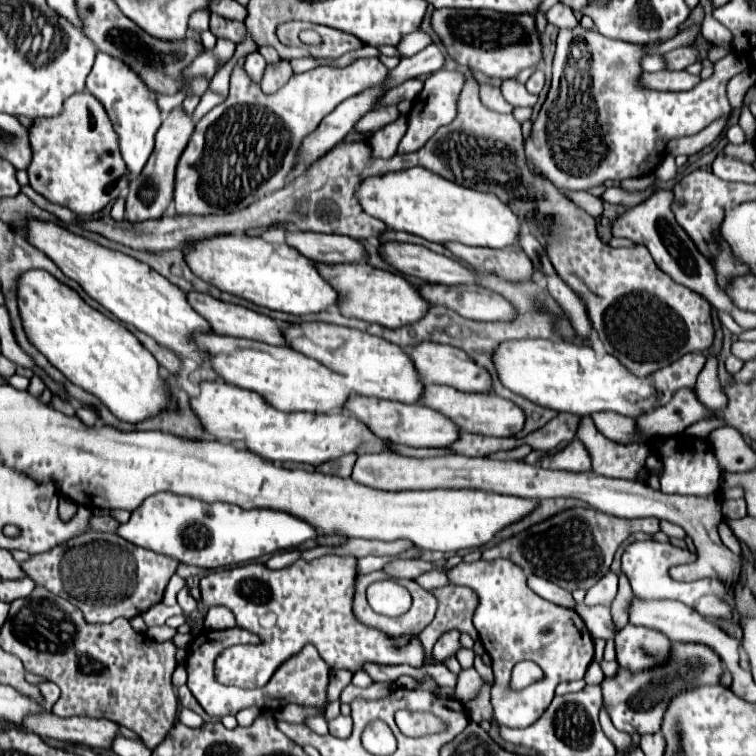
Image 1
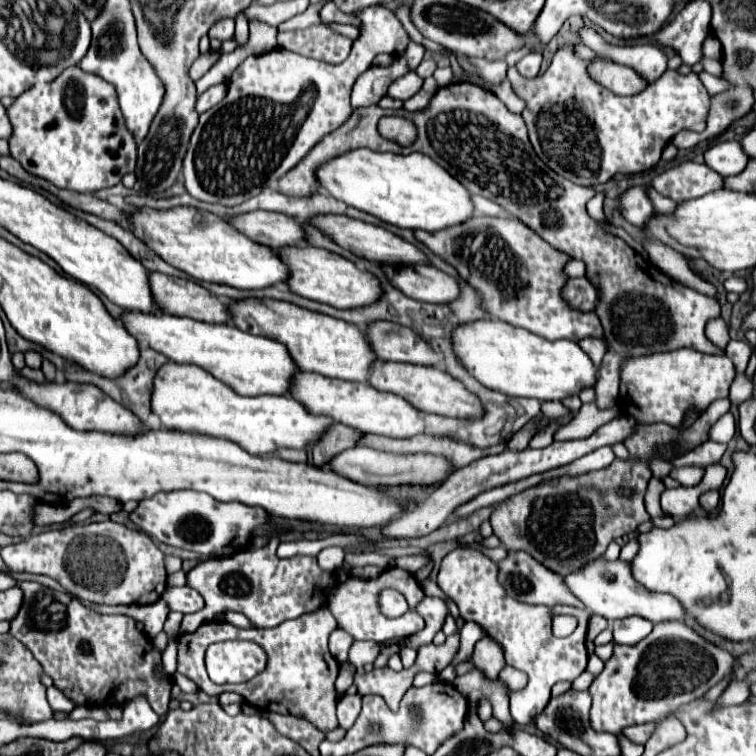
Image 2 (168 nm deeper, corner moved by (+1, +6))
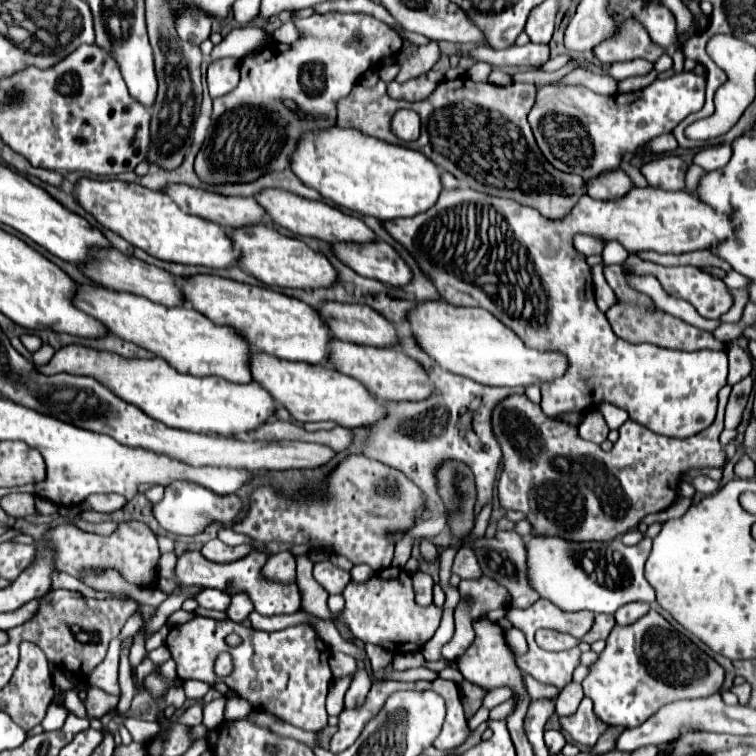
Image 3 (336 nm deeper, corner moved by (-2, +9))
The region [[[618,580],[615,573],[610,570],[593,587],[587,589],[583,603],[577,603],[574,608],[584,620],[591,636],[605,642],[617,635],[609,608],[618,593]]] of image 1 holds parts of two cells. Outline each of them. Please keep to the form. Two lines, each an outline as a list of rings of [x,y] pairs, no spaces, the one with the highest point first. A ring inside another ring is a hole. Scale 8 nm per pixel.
[[[610,570],[593,587],[587,589],[583,606],[604,606],[610,608],[618,593],[619,578]]]
[[[577,603],[574,611],[577,611],[578,615],[582,617],[587,631],[593,638],[600,638],[606,642],[617,635],[609,608],[604,606],[585,607],[583,603]]]

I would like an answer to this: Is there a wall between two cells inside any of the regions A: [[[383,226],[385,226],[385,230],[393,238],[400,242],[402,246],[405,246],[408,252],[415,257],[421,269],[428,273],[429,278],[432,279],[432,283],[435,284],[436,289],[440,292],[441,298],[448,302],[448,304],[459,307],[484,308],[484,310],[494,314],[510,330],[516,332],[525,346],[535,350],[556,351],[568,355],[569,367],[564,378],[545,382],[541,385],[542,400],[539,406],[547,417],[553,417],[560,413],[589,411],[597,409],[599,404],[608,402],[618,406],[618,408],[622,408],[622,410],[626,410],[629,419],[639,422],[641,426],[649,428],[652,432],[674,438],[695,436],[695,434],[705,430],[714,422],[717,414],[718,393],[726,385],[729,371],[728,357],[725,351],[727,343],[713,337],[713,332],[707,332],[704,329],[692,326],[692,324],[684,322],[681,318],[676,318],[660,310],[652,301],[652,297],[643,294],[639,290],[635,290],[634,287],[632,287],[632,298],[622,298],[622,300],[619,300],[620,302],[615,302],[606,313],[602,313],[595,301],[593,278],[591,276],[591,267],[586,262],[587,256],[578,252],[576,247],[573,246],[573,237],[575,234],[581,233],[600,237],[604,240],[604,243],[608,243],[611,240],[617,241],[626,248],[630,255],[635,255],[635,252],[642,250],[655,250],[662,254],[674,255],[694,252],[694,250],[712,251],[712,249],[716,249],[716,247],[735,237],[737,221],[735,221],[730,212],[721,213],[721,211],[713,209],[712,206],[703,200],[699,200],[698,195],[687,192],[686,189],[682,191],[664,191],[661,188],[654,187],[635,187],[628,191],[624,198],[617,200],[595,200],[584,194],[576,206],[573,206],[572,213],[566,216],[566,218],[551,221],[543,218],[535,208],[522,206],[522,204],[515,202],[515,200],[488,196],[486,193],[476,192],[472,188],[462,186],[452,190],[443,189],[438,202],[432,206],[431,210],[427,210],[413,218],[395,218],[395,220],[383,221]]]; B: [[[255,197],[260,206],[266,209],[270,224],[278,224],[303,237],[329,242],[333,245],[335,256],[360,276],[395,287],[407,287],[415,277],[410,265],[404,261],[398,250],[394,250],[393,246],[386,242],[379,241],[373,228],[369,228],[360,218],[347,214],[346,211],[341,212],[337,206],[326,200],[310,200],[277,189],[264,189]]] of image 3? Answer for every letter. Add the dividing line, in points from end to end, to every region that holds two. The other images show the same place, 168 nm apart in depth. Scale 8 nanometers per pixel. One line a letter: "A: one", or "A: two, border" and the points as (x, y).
A: two, border (605, 313), (611, 330), (631, 343), (649, 342), (687, 351), (724, 350)
B: two, border (378, 241), (363, 244), (356, 244), (352, 241), (340, 241), (332, 244)

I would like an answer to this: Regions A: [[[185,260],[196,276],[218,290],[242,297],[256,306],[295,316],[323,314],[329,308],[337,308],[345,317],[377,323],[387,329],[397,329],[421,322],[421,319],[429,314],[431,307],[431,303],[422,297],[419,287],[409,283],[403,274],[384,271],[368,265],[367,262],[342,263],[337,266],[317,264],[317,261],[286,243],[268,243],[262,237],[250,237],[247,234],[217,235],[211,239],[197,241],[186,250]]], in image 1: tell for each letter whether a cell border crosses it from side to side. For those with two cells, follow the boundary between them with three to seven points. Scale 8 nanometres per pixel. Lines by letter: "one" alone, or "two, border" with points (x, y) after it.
A: two, border (317, 264), (316, 266), (320, 272), (339, 293), (340, 303), (336, 307)

